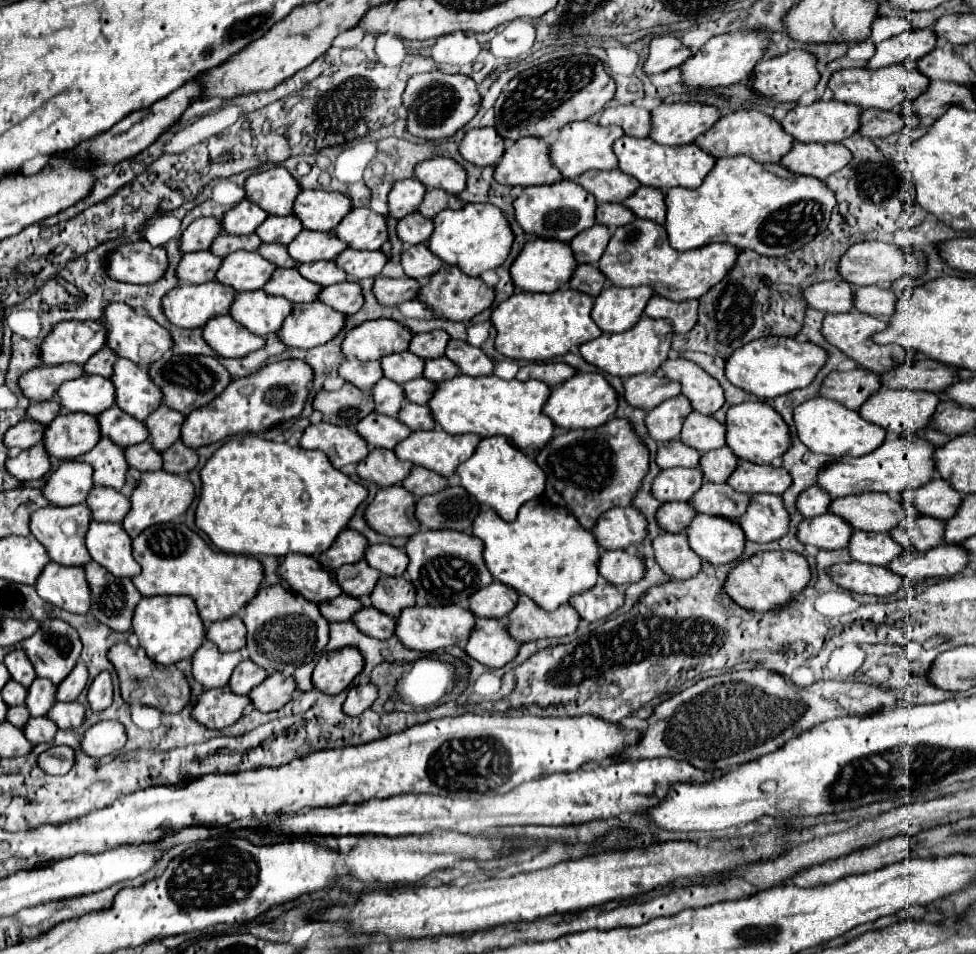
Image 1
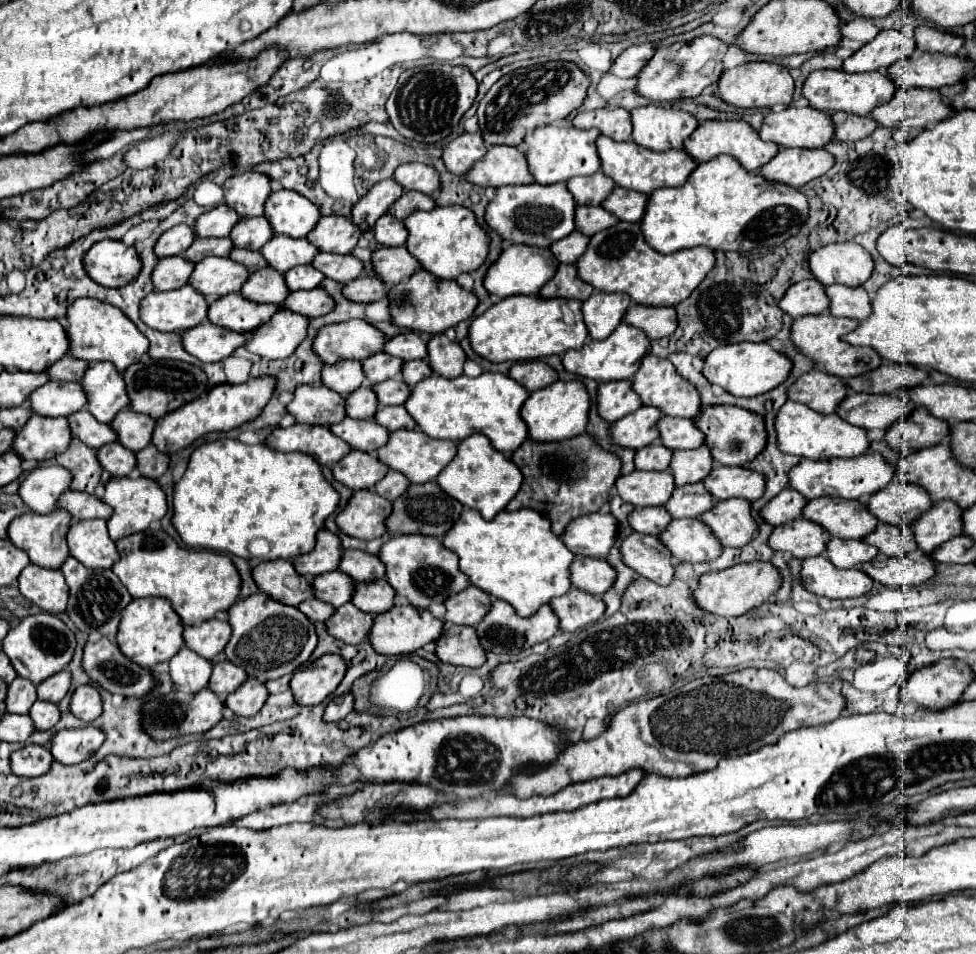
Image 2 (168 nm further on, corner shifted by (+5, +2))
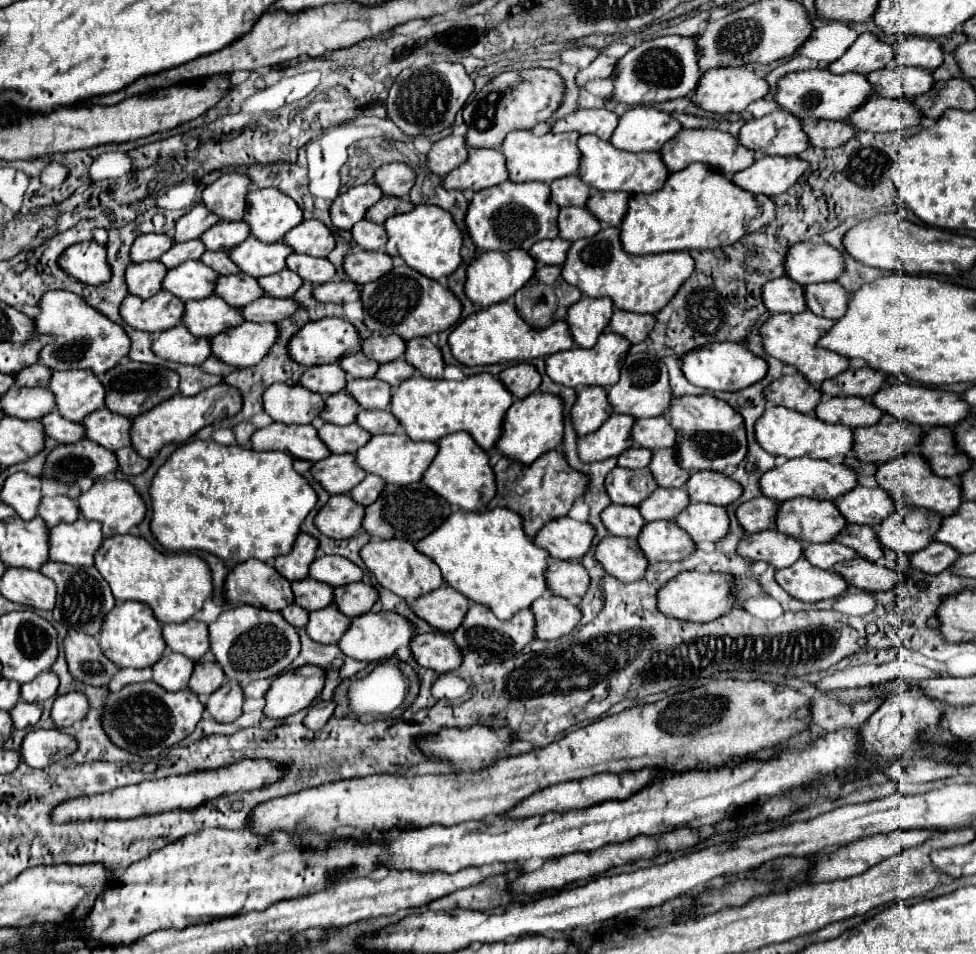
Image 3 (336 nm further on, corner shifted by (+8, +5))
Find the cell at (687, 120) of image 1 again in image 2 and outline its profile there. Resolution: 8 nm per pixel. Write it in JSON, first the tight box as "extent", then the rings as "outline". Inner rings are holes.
{"extent":[632,106,698,150],"outline":[[[642,106],[632,114],[632,140],[648,150],[672,150],[682,148],[682,142],[696,130],[698,120],[682,110],[662,106]]]}

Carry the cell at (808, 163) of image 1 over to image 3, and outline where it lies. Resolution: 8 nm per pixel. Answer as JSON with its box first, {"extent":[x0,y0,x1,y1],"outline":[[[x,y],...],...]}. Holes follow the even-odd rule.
{"extent":[733,155,807,197],"outline":[[[757,155],[755,163],[733,175],[733,181],[751,191],[777,197],[787,191],[795,181],[807,171],[807,161],[799,157],[779,157],[779,155]]]}

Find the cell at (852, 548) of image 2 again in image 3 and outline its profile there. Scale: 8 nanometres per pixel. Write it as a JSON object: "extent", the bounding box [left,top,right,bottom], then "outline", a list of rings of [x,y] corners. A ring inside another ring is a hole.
{"extent":[803,541,857,569],"outline":[[[831,541],[831,543],[807,545],[807,549],[803,551],[803,557],[809,559],[819,569],[831,569],[839,561],[847,561],[847,559],[857,557],[857,553],[851,547],[845,547],[837,541]]]}

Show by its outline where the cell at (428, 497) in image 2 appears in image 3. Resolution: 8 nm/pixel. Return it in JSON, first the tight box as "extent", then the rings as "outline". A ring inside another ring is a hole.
{"extent":[363,481,451,543],"outline":[[[421,481],[411,485],[387,485],[383,489],[383,495],[367,507],[363,529],[373,537],[407,539],[411,543],[417,543],[429,533],[433,533],[449,515],[451,505]]]}

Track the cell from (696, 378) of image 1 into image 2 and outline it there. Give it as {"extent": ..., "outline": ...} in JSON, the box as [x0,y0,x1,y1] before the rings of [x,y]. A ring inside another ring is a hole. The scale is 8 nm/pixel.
{"extent":[632,354,700,418],"outline":[[[648,354],[638,372],[632,378],[632,390],[640,396],[644,406],[654,406],[658,410],[662,410],[662,414],[666,416],[676,416],[676,418],[694,418],[700,410],[700,394],[698,390],[684,378],[680,378],[676,374],[676,368],[670,360],[658,358],[654,354]]]}

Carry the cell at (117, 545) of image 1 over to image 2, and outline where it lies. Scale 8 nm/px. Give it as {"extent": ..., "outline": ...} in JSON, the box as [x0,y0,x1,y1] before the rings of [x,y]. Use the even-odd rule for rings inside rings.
{"extent":[66,520,118,568],"outline":[[[80,520],[72,522],[66,534],[70,556],[82,562],[86,568],[110,568],[118,560],[118,550],[112,538],[106,534],[104,520]]]}

